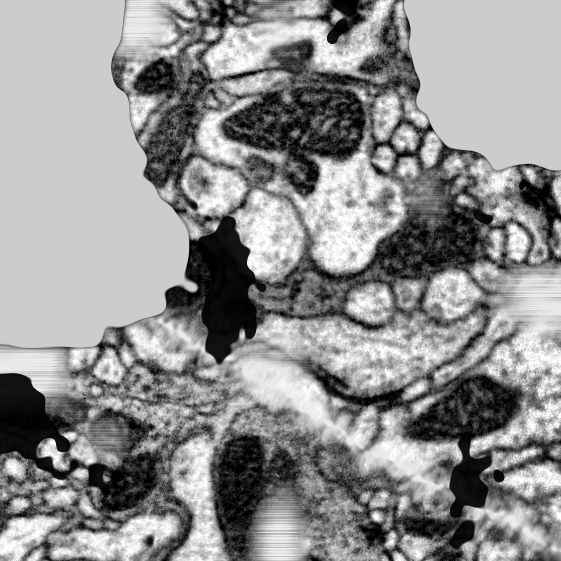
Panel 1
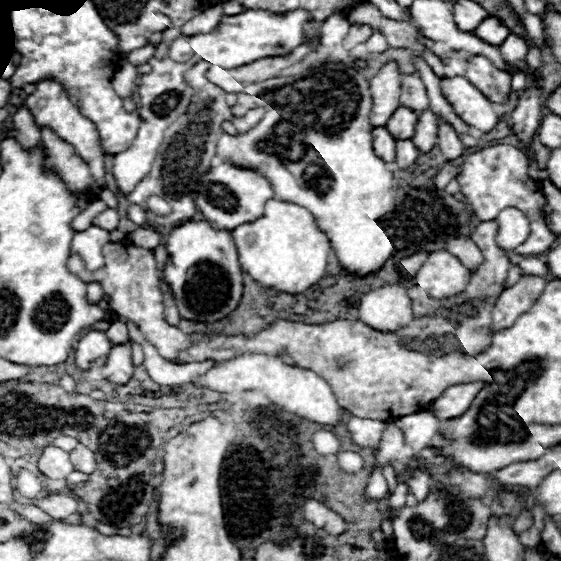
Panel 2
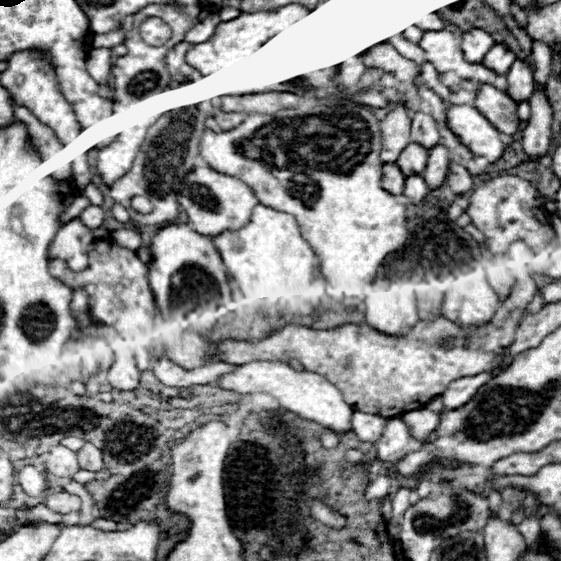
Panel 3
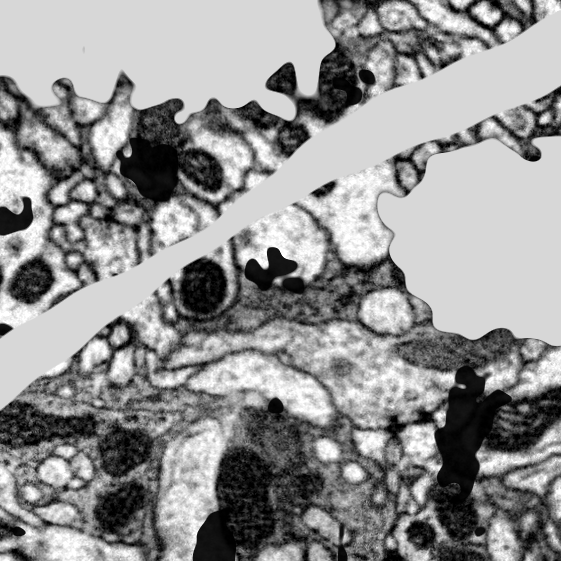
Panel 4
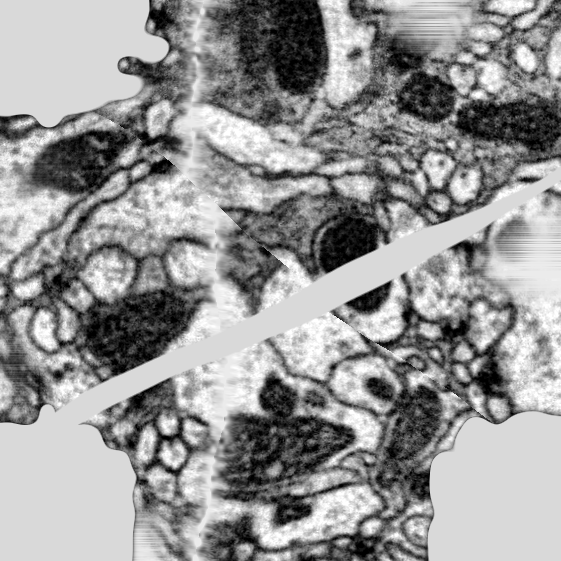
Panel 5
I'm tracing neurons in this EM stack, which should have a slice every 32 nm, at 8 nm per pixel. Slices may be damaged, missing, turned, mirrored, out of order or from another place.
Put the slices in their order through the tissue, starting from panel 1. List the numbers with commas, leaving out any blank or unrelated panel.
1, 5, 3, 2, 4

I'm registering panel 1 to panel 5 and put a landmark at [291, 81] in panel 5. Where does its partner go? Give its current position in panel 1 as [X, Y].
[248, 446]

